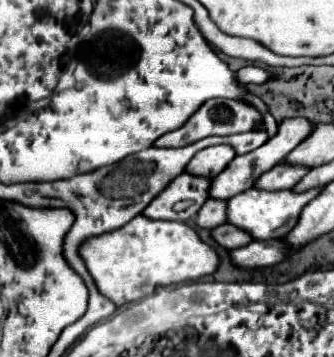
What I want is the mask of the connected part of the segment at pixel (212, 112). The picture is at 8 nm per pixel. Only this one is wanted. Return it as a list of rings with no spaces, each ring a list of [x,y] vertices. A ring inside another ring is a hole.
[[[213,98],[213,100],[207,100],[181,128],[177,128],[173,132],[167,132],[161,138],[157,138],[155,146],[161,146],[161,148],[187,146],[187,144],[193,144],[193,142],[197,142],[201,138],[207,138],[207,136],[227,136],[227,134],[249,132],[249,130],[255,130],[259,124],[263,124],[263,114],[255,106],[251,106],[247,102],[239,102],[239,100]]]

